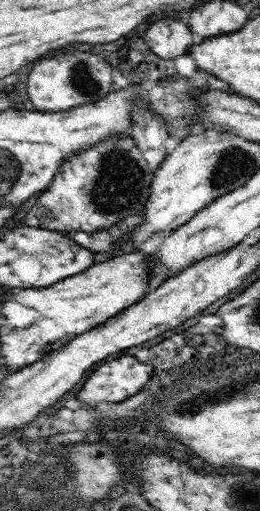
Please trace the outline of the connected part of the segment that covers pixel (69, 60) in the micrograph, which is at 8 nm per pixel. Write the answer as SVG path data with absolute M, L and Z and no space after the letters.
M59 52L51 58L39 60L33 66L27 82L27 92L39 112L61 112L88 103L94 104L109 94L112 69L109 62L101 60L97 54L91 52Z

